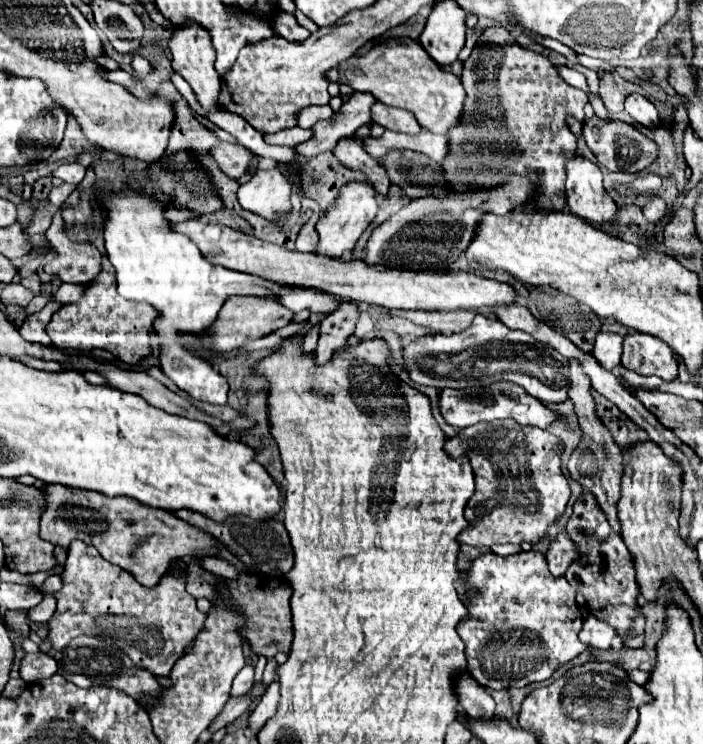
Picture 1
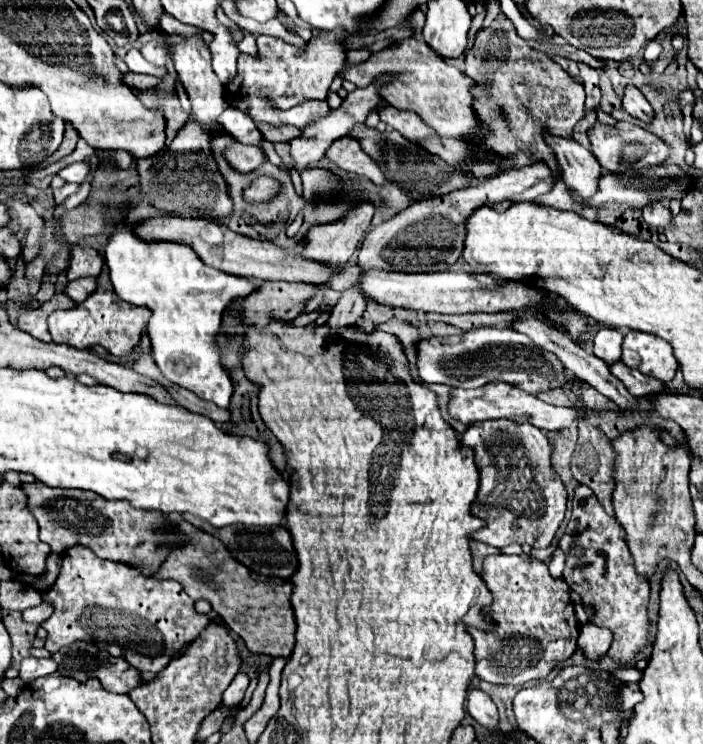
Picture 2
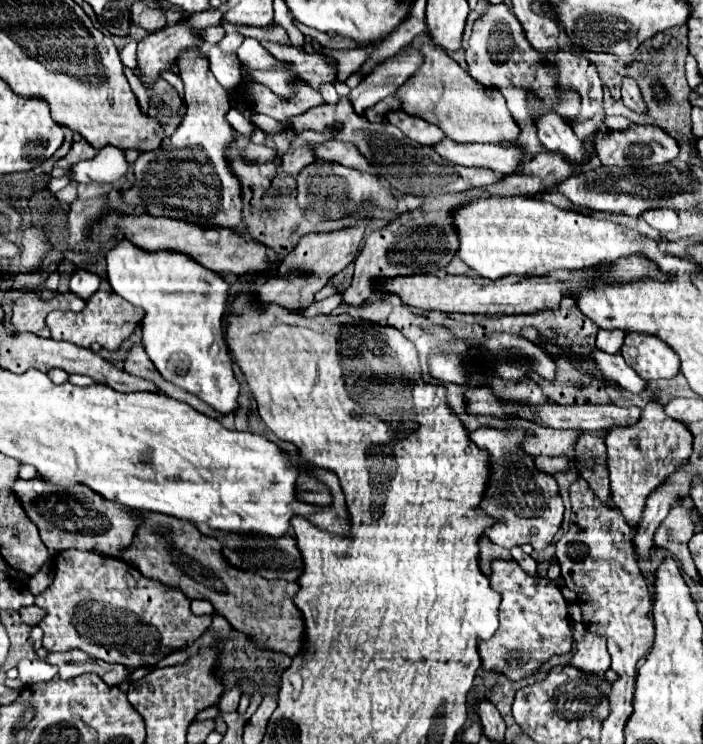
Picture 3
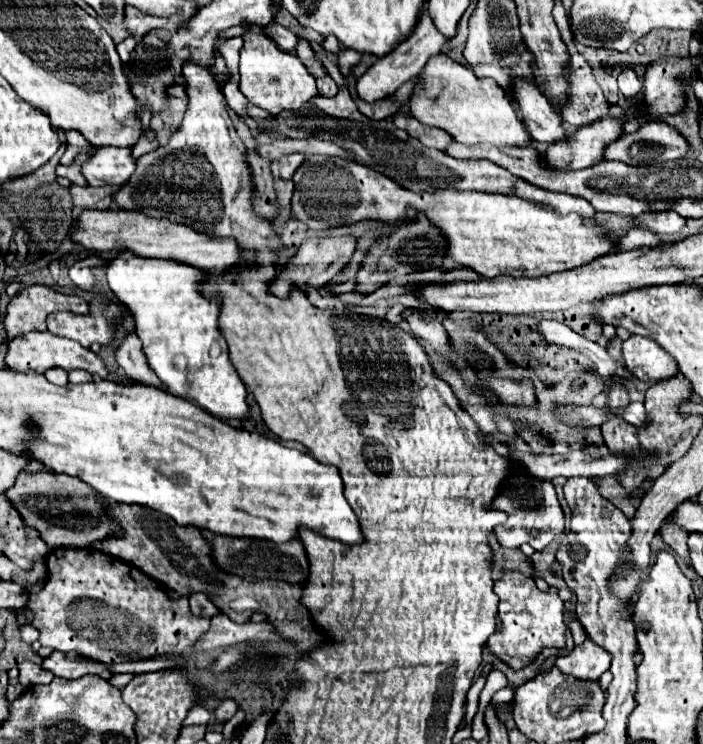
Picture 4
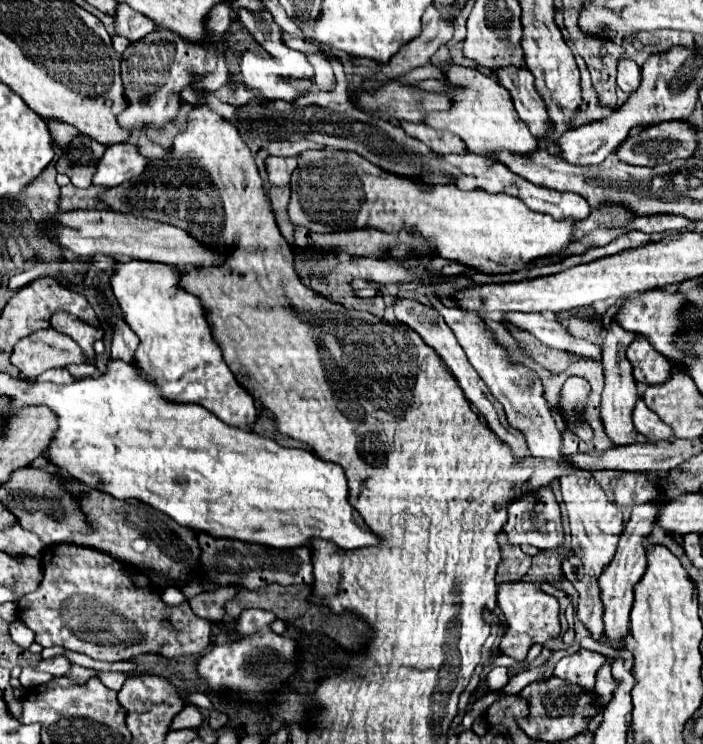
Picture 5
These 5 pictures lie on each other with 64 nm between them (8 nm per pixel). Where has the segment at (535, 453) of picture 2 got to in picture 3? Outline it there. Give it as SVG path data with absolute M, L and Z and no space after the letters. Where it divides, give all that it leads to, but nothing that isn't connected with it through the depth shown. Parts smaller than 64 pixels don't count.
M480 426L468 434L468 438L490 454L490 478L486 492L480 500L480 508L486 516L494 518L494 524L484 530L484 536L502 548L514 548L530 544L534 550L544 550L562 524L564 504L560 488L552 474L536 468L530 454L524 452L524 442L530 432L526 428L492 428Z

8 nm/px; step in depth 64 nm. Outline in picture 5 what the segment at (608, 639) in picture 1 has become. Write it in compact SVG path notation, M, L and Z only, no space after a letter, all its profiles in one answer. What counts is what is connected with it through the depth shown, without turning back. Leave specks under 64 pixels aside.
M586 648L574 650L572 654L558 660L554 674L562 680L568 680L572 684L578 684L586 690L594 688L594 678L600 666L606 662L606 656L600 652L592 652Z

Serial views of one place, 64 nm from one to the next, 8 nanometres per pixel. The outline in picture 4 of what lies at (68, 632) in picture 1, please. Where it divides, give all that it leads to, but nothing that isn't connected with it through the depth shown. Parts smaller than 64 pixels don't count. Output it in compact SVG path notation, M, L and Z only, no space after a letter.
M58 548L58 550L52 550L50 556L46 558L46 568L48 568L46 586L38 594L32 594L28 602L28 608L34 612L32 626L40 630L42 646L48 646L58 652L78 650L80 654L92 660L118 664L118 662L134 662L134 660L144 660L144 658L168 656L168 648L174 648L174 650L190 648L200 638L200 634L204 634L210 628L210 618L200 618L190 612L188 598L172 600L168 592L164 590L164 586L148 578L144 572L140 572L132 564L118 560L118 568L116 568L114 558L106 556L100 550L98 550L98 556L92 556L90 552L96 552L96 550Z

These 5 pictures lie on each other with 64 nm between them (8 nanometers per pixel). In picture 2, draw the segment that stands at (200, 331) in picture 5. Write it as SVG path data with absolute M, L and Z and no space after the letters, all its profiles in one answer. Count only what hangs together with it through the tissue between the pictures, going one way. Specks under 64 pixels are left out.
M124 218L106 246L104 258L116 294L130 304L144 304L152 310L148 336L152 340L152 356L162 374L198 398L228 406L234 386L220 362L214 328L220 328L222 312L232 298L244 298L258 286L242 276L206 266L186 244L162 240L148 244L132 232L134 226L136 222Z

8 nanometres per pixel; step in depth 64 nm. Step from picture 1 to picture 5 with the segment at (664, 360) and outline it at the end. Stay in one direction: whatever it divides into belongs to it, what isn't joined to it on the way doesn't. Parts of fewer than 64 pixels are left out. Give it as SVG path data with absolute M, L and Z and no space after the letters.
M642 336L628 346L626 358L632 364L634 378L642 384L662 384L672 374L672 362L664 354L656 352L656 348L652 348L652 344Z

